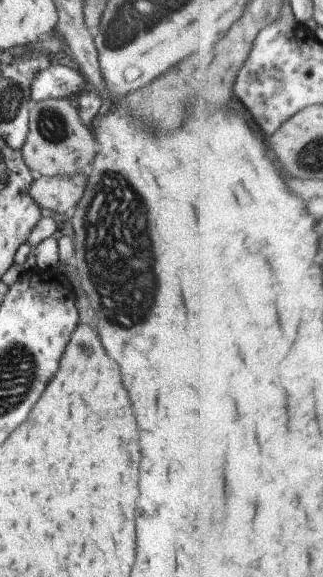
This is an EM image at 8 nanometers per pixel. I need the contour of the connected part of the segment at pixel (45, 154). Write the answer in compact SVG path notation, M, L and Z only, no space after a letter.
M51 98L33 103L28 111L28 130L25 141L19 148L23 161L34 176L70 176L81 171L87 171L87 163L91 163L95 155L95 139L79 119L78 111L72 99Z

